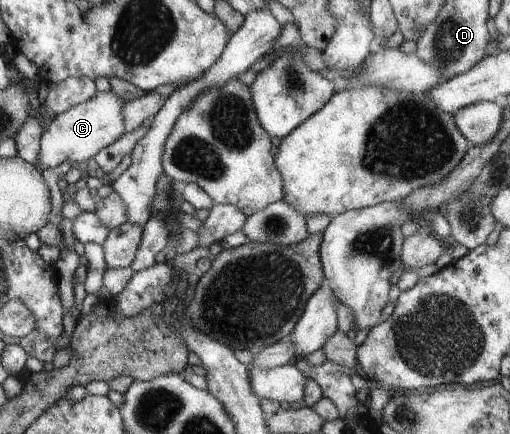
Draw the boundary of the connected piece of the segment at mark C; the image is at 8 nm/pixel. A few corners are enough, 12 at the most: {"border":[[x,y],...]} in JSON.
{"border":[[97,91],[54,116],[37,169],[88,162],[126,133],[130,100]]}

